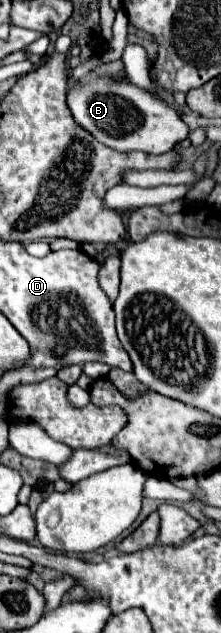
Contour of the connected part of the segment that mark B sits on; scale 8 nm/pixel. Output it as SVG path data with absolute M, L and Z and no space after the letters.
M95 78L95 82L75 84L67 94L67 104L79 126L117 152L141 150L147 154L165 154L189 134L187 124L171 106L131 82L107 82L107 78Z

